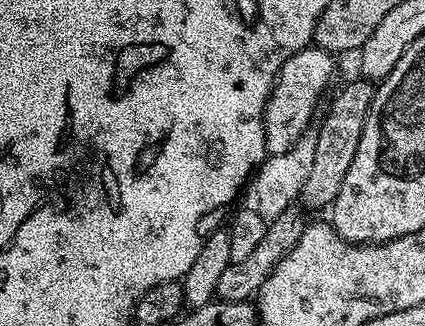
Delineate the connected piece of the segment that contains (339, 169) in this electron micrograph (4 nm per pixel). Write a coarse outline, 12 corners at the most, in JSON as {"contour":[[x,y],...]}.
{"contour":[[348,82],[318,122],[299,201],[331,207],[358,152],[376,95]]}

